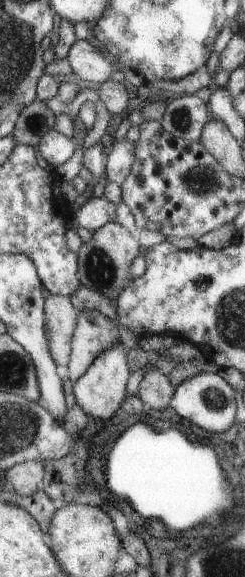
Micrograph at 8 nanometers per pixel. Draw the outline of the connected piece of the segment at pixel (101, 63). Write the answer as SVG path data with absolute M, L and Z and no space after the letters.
M76 40L65 57L73 73L82 81L103 84L111 72L118 68L107 56L103 56L87 40Z

